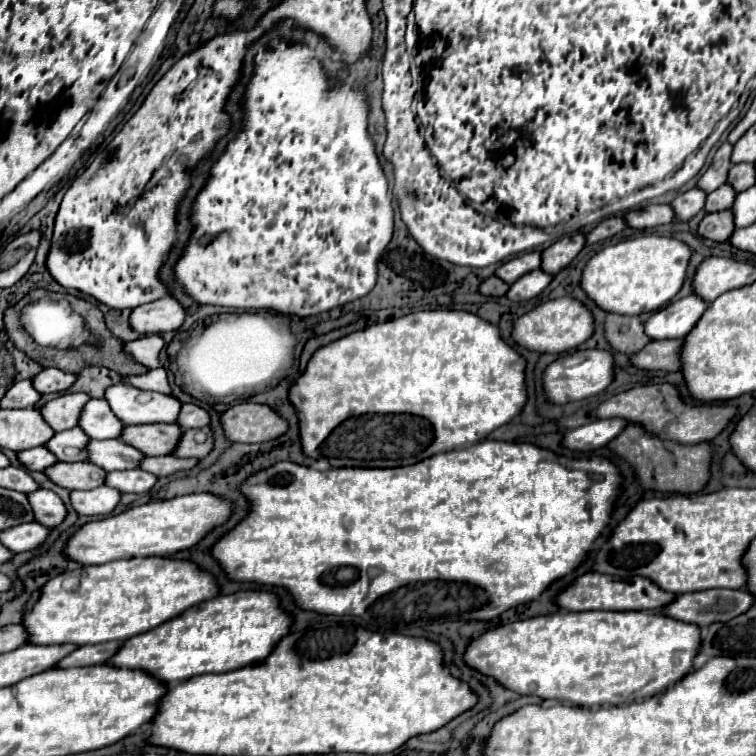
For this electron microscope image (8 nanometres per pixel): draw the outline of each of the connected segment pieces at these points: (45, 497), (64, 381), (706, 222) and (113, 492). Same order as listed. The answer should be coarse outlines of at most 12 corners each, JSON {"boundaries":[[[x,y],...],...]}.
{"boundaries":[[[52,490],[28,494],[34,520],[46,528],[66,516],[62,500]],[[44,368],[32,386],[40,394],[64,392],[76,376]],[[730,210],[706,214],[698,236],[726,242],[734,232]],[[110,486],[70,492],[84,516],[112,514],[120,492]]]}

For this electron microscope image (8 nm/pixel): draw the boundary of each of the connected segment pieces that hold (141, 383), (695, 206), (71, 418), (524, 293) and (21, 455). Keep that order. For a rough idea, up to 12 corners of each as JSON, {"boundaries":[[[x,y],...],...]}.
{"boundaries":[[[164,368],[122,376],[124,384],[140,390],[170,394]],[[692,188],[672,202],[674,218],[688,222],[704,208],[706,194]],[[66,392],[40,408],[52,430],[78,426],[80,410],[90,400]],[[542,270],[524,274],[510,284],[506,296],[514,302],[536,298],[550,284]],[[44,446],[18,452],[26,470],[46,470],[58,462]]]}

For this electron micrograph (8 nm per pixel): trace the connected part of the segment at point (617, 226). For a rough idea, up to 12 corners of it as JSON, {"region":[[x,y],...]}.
{"region":[[620,216],[604,218],[586,234],[586,244],[622,232],[626,228]]}

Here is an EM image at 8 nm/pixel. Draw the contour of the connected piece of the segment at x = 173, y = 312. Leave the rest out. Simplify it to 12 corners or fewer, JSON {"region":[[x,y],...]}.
{"region":[[174,298],[132,310],[128,322],[140,334],[178,330],[184,310]]}

